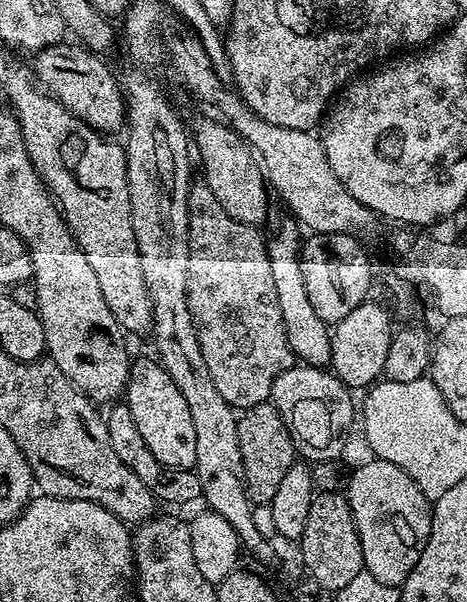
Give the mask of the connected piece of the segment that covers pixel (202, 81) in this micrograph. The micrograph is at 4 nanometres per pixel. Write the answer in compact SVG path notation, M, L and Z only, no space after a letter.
M183 33L179 39L168 43L168 59L174 62L174 71L182 78L183 85L200 102L207 103L211 107L209 110L233 129L254 152L267 184L286 202L291 211L289 214L303 228L308 227L308 231L313 234L344 232L358 235L360 231L368 231L373 227L376 222L374 211L356 201L356 197L344 189L340 177L336 177L336 173L332 173L332 165L328 165L321 138L317 134L314 136L313 130L284 129L264 121L243 103L241 96L226 89L227 84L215 73L208 55L204 53L204 47L189 33Z

